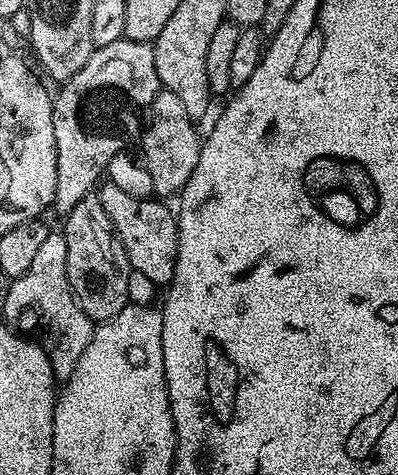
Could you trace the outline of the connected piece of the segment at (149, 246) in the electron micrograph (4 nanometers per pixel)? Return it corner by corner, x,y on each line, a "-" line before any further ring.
109,182
103,183
97,189
96,195
100,206
104,206
104,214
108,214
114,235
128,254
131,269
152,278
156,286
169,285
176,266
178,249
178,217
172,211
171,205
169,208
166,205
169,203
158,198
132,198
132,194
124,194
120,186

